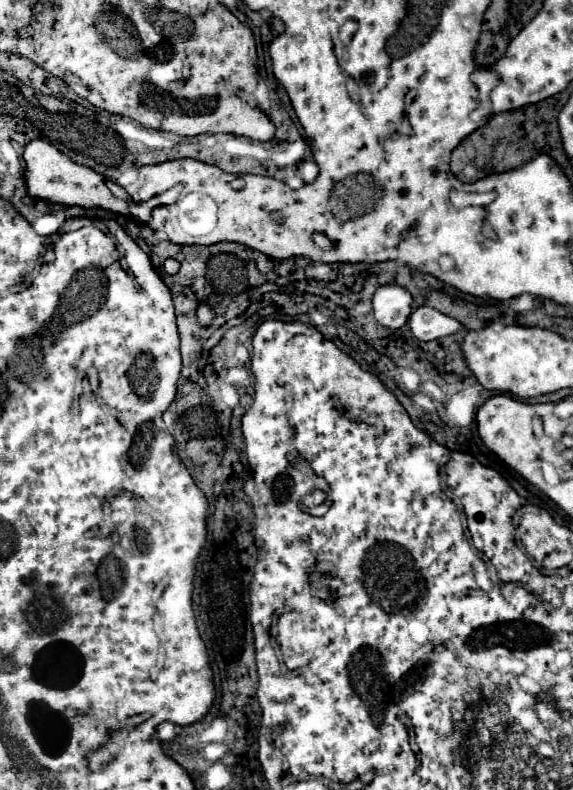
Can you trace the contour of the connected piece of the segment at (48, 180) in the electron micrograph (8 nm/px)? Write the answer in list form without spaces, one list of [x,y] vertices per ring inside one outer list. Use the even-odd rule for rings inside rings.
[[[33,140],[25,146],[25,166],[27,166],[27,188],[29,194],[35,198],[43,198],[49,202],[57,204],[67,204],[67,206],[83,206],[83,208],[95,208],[101,206],[105,210],[117,212],[117,214],[127,214],[127,202],[117,200],[111,190],[105,184],[105,178],[97,174],[95,170],[81,166],[73,162],[69,156],[59,152],[55,146],[51,146],[45,140]]]

